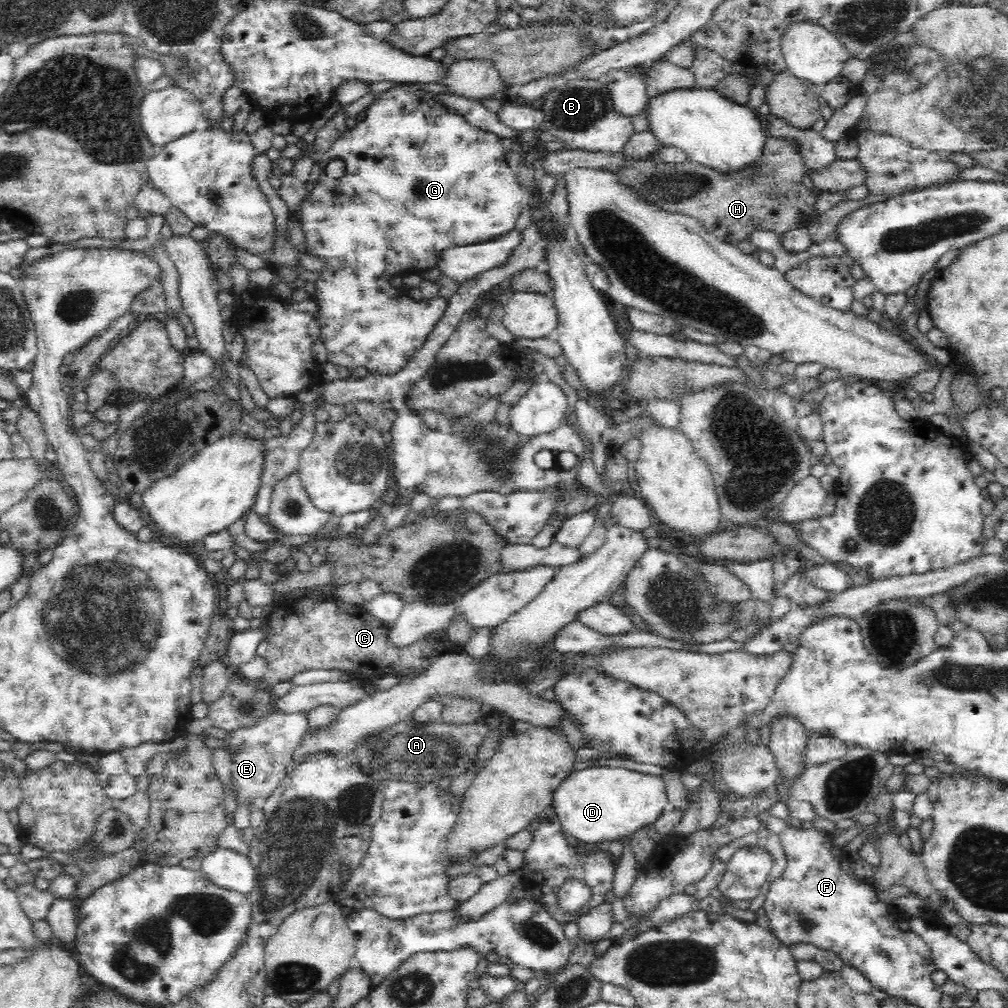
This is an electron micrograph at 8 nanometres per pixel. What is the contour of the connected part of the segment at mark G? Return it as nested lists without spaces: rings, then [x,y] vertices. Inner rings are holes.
[[[404,84],[394,86],[391,90],[380,93],[359,116],[357,124],[347,129],[338,140],[335,140],[322,156],[321,170],[316,185],[301,200],[299,209],[290,213],[290,220],[297,219],[299,230],[303,232],[305,252],[310,256],[324,260],[324,269],[319,271],[314,281],[316,283],[315,295],[311,298],[316,302],[318,314],[317,322],[321,325],[321,342],[327,351],[327,358],[333,365],[340,365],[346,370],[356,371],[357,368],[369,370],[368,376],[386,377],[396,375],[419,352],[436,328],[442,316],[446,313],[448,300],[441,297],[423,299],[414,302],[406,293],[397,292],[390,284],[392,277],[409,273],[418,273],[420,270],[438,268],[442,252],[454,246],[482,243],[499,237],[502,233],[510,232],[515,228],[515,222],[522,212],[522,204],[527,201],[527,195],[514,176],[506,156],[507,150],[502,146],[500,137],[493,132],[480,129],[470,124],[458,111],[450,109],[444,101],[438,101],[437,96],[426,92],[420,86]],[[333,159],[344,162],[344,173],[339,178],[330,178],[324,172],[325,164]]]

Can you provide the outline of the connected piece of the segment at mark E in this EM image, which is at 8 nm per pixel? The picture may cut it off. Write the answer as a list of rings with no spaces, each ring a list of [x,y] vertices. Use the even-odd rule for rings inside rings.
[[[275,711],[252,728],[238,728],[230,732],[229,738],[224,741],[225,748],[212,749],[212,762],[217,778],[225,790],[237,793],[238,805],[248,801],[255,802],[259,798],[266,801],[288,773],[294,762],[294,750],[310,729],[306,712]]]

